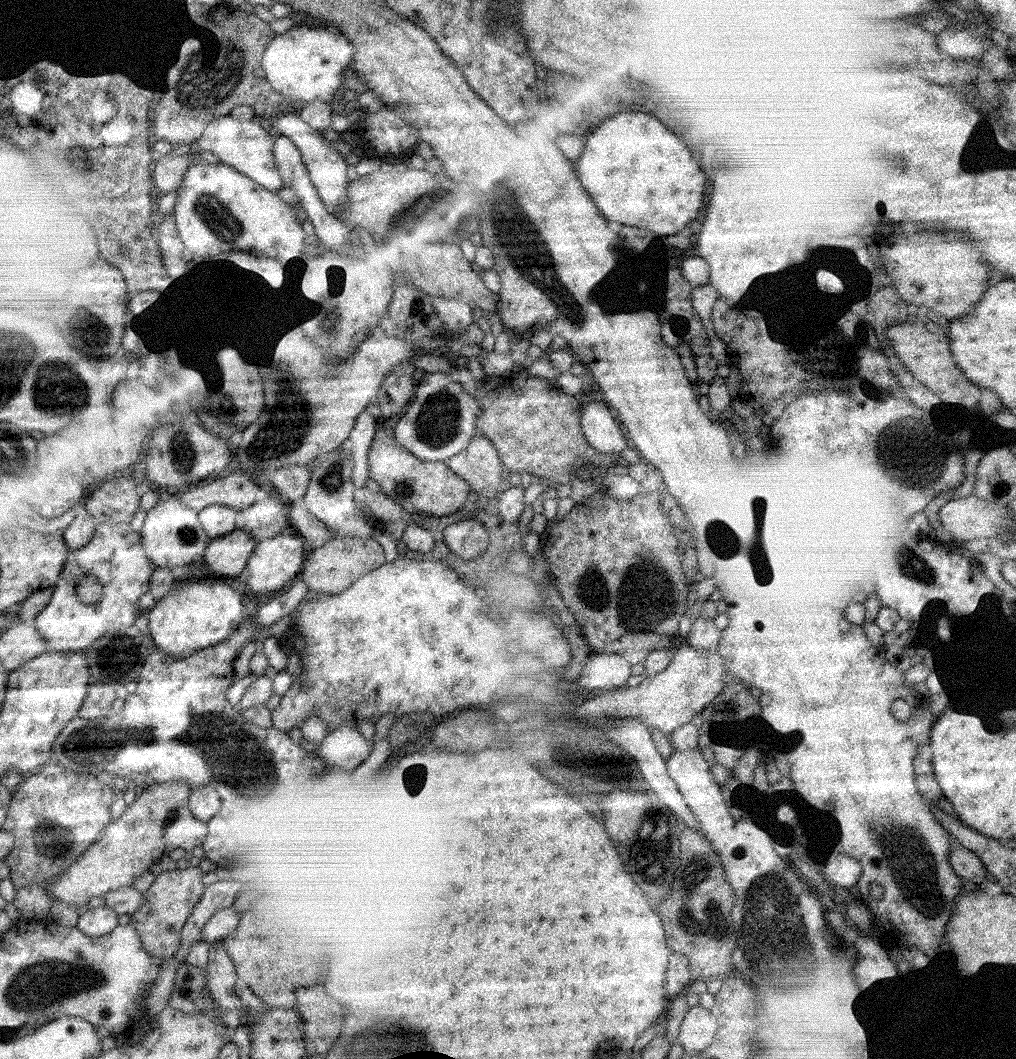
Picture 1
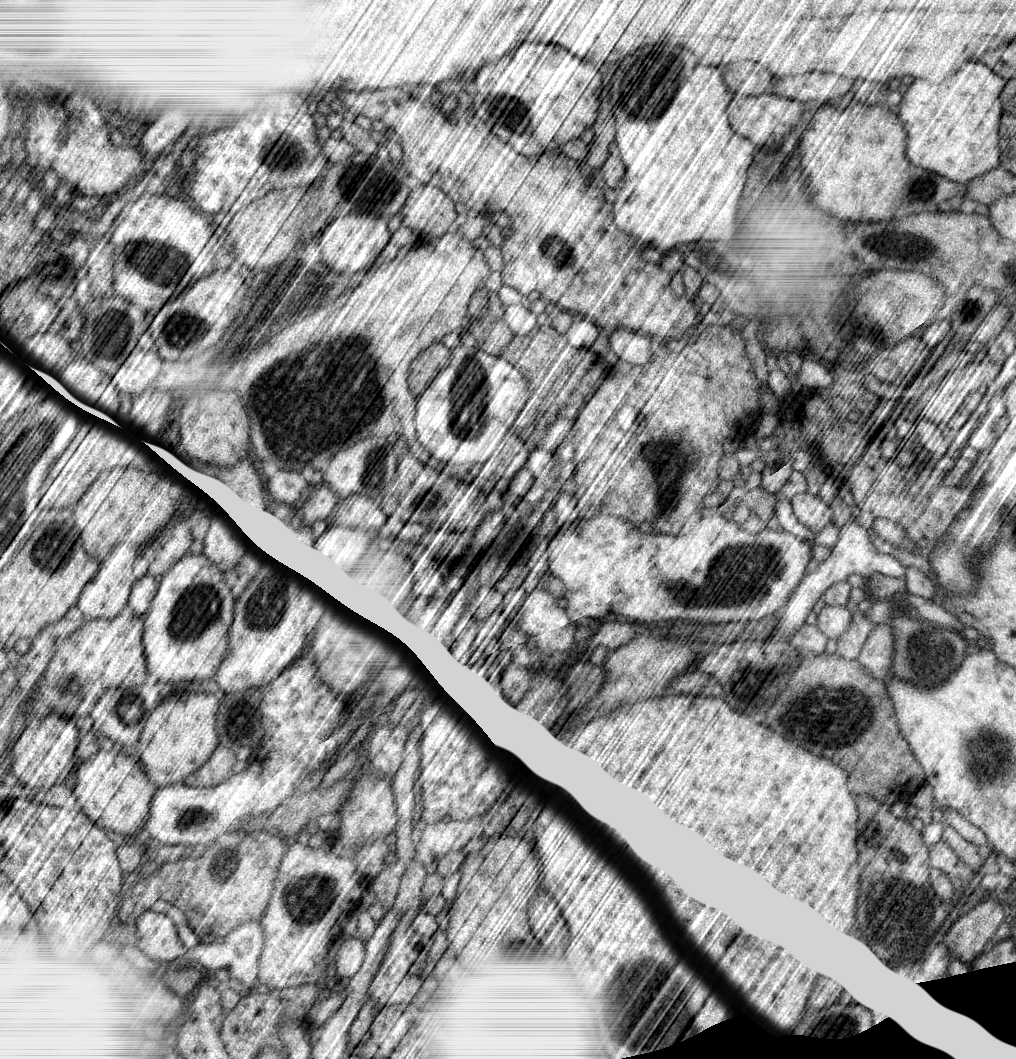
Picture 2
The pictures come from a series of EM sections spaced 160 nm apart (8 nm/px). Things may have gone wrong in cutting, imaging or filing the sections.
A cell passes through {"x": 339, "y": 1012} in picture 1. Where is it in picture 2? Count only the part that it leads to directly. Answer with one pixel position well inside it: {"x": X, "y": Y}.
{"x": 548, "y": 921}

